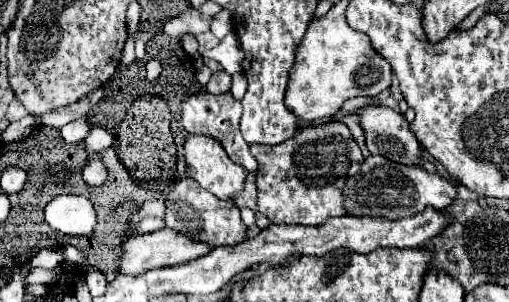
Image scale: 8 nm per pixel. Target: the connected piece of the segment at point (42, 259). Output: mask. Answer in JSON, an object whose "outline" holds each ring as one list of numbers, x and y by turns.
{"outline":[[59,248,55,250,41,250,31,262,27,264,28,271,32,271,36,268,55,268,63,262,63,254]]}

